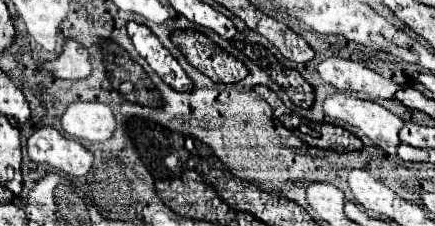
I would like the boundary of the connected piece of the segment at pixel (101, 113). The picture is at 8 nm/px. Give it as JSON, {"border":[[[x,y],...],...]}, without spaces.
{"border":[[[71,103],[61,119],[63,131],[73,139],[107,141],[115,133],[115,115],[105,103]]]}

